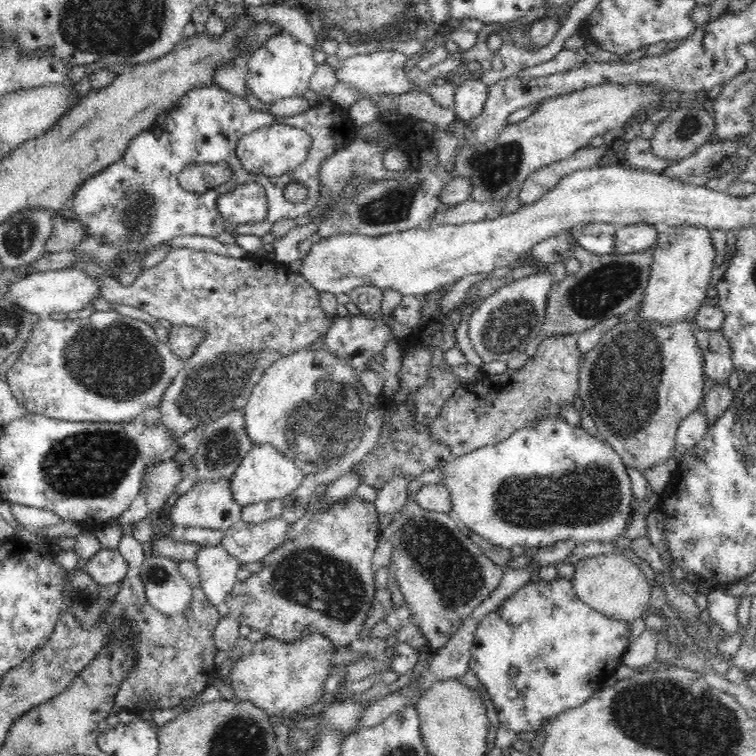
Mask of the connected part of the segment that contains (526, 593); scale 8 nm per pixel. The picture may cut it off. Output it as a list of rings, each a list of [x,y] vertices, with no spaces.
[[[560,577],[550,582],[530,582],[516,590],[514,600],[508,602],[506,597],[479,622],[468,668],[486,687],[500,719],[500,726],[514,733],[539,734],[543,723],[556,719],[562,712],[581,706],[596,690],[605,686],[606,680],[623,664],[622,658],[630,646],[630,625],[631,622],[601,615],[581,601],[570,579]]]

